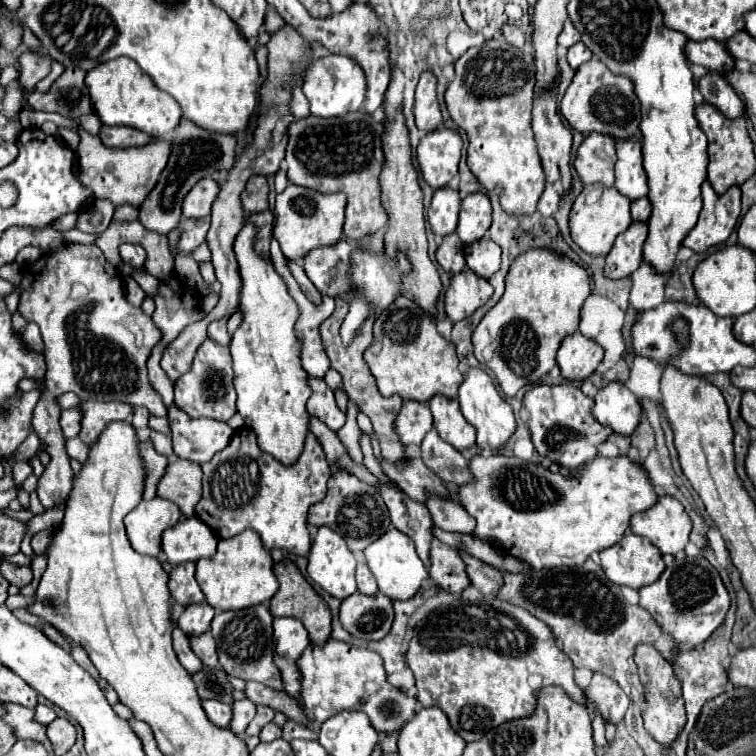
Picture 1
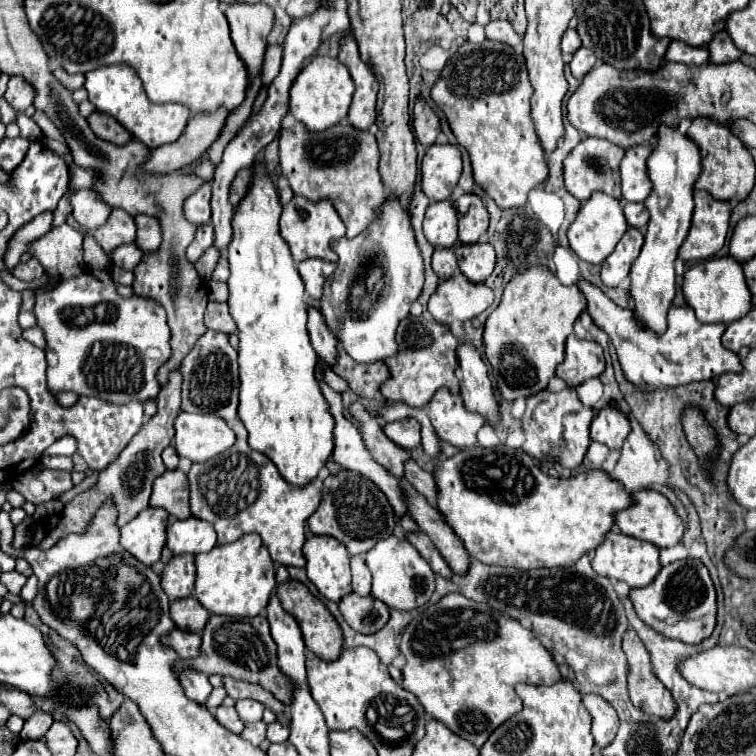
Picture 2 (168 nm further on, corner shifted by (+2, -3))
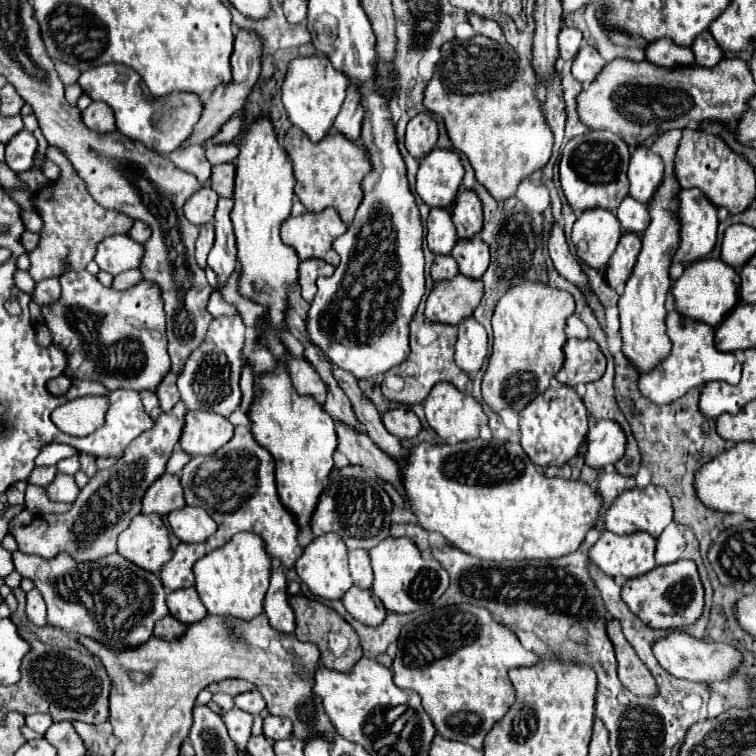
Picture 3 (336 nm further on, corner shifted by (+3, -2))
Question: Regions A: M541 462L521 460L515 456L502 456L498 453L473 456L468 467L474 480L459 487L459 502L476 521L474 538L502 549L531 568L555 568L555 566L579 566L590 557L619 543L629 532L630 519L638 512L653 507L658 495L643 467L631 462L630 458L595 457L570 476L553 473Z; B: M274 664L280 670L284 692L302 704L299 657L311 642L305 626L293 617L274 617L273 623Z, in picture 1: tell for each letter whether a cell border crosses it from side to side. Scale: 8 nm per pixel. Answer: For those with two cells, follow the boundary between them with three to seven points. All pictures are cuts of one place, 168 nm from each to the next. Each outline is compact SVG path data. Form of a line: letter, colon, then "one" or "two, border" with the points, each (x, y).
A: one
B: one

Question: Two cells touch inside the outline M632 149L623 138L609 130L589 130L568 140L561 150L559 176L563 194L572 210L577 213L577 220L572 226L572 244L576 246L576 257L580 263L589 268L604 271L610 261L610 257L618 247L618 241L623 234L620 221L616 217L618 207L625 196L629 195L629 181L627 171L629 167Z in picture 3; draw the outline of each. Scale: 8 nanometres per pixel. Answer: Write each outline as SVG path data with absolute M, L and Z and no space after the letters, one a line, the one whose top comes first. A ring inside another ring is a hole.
M589 130L563 145L559 182L568 204L577 215L595 208L617 213L622 200L629 195L627 171L631 153L628 143L609 130Z
M595 208L577 215L571 234L578 261L604 271L618 247L623 228L615 212Z

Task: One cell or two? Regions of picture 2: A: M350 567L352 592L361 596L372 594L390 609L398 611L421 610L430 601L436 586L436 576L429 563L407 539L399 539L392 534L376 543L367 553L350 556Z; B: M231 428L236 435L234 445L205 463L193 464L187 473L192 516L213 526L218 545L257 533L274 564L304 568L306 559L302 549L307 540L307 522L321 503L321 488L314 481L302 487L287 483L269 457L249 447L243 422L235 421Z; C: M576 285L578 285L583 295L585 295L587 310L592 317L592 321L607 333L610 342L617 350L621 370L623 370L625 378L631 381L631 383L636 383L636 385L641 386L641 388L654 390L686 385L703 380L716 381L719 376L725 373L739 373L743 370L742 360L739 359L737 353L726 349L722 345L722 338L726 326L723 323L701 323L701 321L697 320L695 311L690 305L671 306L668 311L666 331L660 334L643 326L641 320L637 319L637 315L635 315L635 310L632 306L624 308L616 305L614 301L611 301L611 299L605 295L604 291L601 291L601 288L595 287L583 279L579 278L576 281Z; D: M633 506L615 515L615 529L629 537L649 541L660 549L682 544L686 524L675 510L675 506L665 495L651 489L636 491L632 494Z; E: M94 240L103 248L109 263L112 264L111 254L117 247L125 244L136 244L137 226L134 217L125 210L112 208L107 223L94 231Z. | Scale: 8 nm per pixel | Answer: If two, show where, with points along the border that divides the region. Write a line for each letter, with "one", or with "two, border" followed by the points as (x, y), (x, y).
A: two, border (363, 555), (371, 576), (372, 593)
B: one
C: one
D: one
E: one

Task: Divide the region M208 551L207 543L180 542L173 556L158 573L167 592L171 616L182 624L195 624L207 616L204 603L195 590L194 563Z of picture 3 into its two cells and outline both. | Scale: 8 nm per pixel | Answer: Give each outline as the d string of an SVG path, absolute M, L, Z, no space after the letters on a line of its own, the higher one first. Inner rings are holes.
M180 542L173 550L173 556L158 573L165 592L195 587L194 563L208 551L207 543Z
M195 587L167 593L167 606L171 616L182 624L195 624L207 616L207 610Z

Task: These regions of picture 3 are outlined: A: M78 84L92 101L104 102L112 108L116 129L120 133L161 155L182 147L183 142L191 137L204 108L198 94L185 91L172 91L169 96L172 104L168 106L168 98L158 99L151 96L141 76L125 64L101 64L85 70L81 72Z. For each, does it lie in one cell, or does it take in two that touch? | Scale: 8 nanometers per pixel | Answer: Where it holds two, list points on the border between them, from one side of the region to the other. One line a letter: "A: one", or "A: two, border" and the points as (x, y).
A: one

